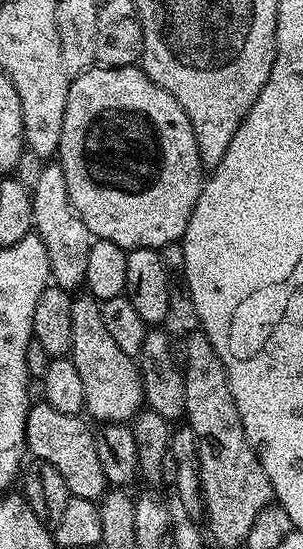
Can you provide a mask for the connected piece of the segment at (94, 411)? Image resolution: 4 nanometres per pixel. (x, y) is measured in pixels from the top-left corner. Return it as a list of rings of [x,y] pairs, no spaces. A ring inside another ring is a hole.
[[[89,294],[78,295],[70,301],[72,346],[69,359],[74,361],[76,370],[80,370],[80,378],[84,382],[85,415],[91,421],[98,420],[102,424],[125,424],[133,421],[144,408],[142,376],[138,372],[135,357],[124,354],[124,350],[120,350],[120,346],[116,346],[116,342],[108,334],[104,321],[100,319],[99,301]]]

